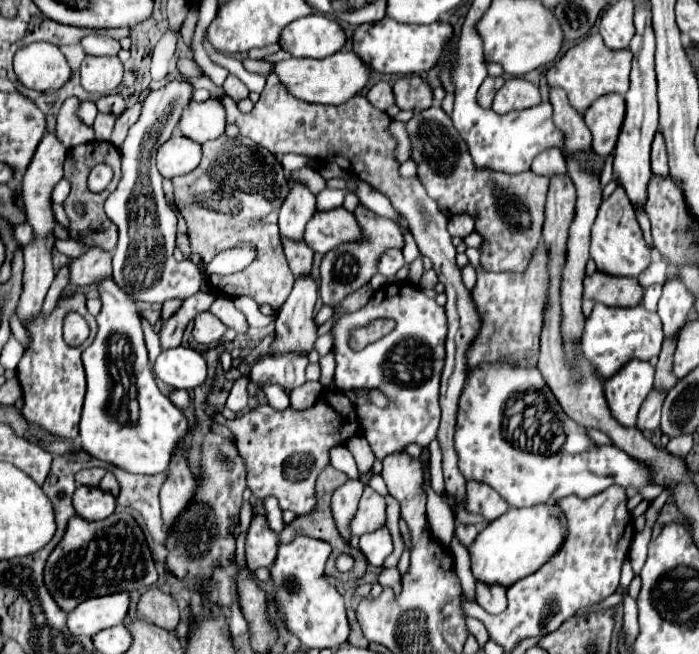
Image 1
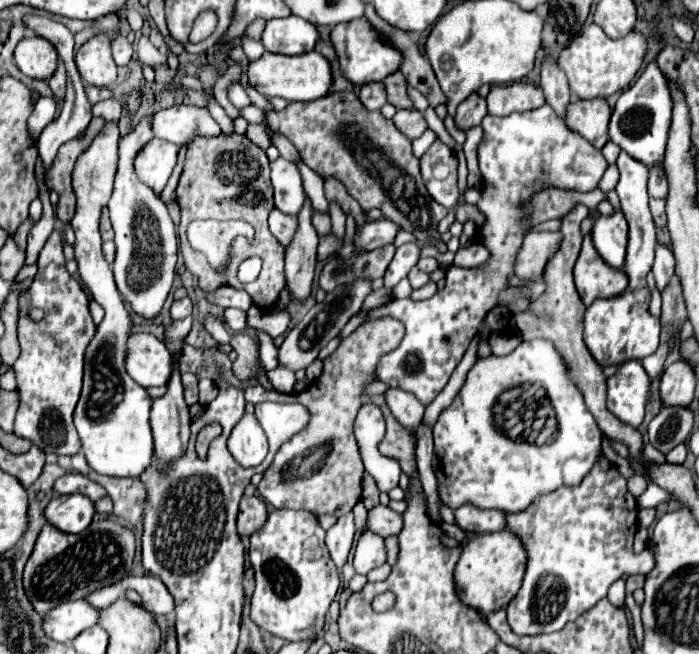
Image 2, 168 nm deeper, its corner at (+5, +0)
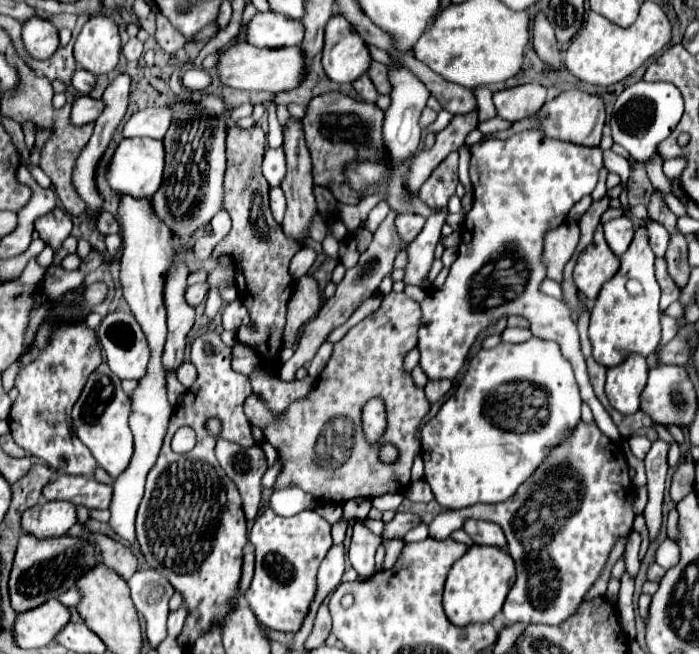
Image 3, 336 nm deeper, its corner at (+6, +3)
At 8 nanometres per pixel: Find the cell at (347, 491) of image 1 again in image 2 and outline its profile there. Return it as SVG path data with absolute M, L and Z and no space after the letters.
M352 515L340 517L338 523L328 529L326 545L330 549L330 557L332 557L334 565L338 569L342 569L346 559L348 559L348 553L350 553L352 541L354 541L354 533L356 533L356 527L354 527L354 517Z

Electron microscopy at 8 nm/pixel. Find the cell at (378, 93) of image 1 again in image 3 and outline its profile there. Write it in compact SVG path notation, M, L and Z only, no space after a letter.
M361 76L359 80L355 80L355 82L353 82L353 88L357 90L357 94L359 94L365 102L375 102L377 96L379 96L379 92L377 92L377 88L373 86L373 82L369 80L369 76Z

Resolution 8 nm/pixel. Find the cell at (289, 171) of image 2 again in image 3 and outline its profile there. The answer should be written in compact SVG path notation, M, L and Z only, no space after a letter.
M283 148L267 150L265 158L263 158L263 174L265 174L269 186L271 188L281 186L281 182L285 178L285 172L287 172L287 162L285 162Z

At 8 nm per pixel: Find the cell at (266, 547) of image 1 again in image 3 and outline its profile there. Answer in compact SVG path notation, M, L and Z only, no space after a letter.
M217 440L215 448L221 468L233 478L243 500L243 512L247 520L255 520L261 500L261 476L267 470L267 460L261 448L243 448L239 444Z

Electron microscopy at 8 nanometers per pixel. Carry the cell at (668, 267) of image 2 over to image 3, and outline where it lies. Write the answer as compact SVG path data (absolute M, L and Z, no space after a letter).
M651 224L651 226L647 226L647 230L649 230L651 250L655 252L657 258L663 258L667 252L667 246L669 246L669 232L661 224Z

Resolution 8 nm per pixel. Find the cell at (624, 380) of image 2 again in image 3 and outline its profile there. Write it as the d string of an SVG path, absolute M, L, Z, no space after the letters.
M629 356L623 364L607 370L605 394L621 414L635 414L641 406L641 392L647 384L647 364L643 356Z

